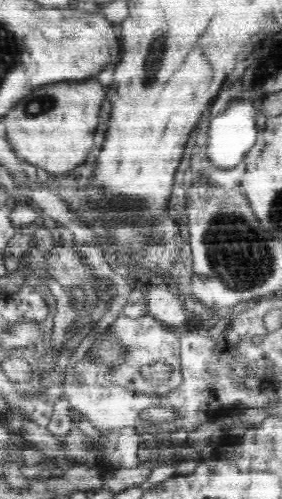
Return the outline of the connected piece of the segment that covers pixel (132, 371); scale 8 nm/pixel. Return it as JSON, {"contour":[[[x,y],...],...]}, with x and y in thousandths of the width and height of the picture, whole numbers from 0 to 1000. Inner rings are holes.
{"contour":[[[525,627],[475,639],[426,631],[394,651],[401,663],[411,665],[411,677],[433,681],[433,689],[440,689],[440,697],[454,705],[447,727],[429,727],[426,733],[404,735],[397,743],[372,743],[372,737],[358,735],[351,727],[323,723],[316,711],[305,707],[294,721],[270,725],[262,737],[266,768],[284,772],[362,772],[369,776],[383,776],[383,772],[426,772],[440,780],[475,788],[521,788],[525,792],[557,794],[592,792],[645,768],[638,661],[592,653]],[[553,725],[582,725],[582,729],[596,729],[610,737],[603,760],[589,768],[574,768],[574,772],[550,772],[535,764],[518,764],[500,749],[500,735],[539,731]]]}

